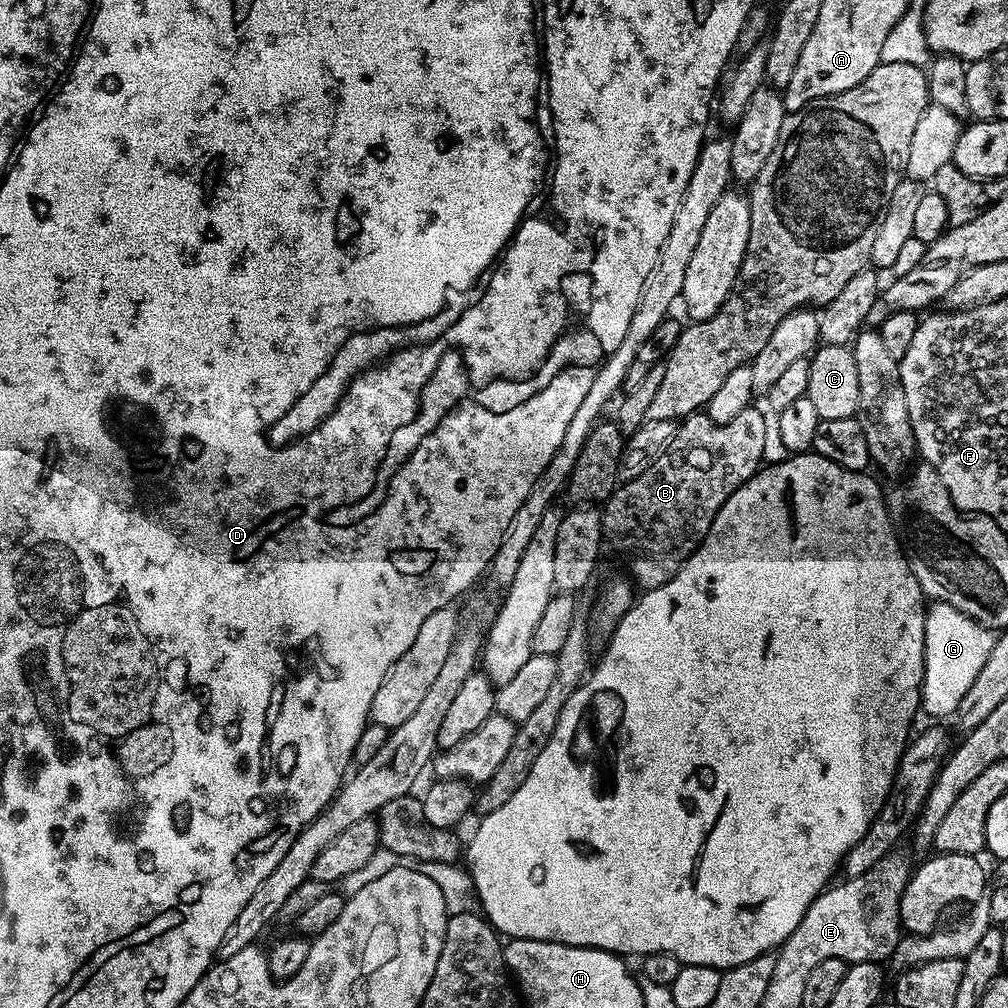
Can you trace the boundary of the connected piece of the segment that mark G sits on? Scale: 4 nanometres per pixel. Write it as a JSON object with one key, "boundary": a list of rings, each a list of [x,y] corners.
{"boundary":[[[936,602],[925,611],[924,687],[920,697],[923,715],[955,717],[962,698],[966,698],[966,690],[978,678],[978,670],[986,666],[996,638],[993,629],[982,627],[949,604]]]}

